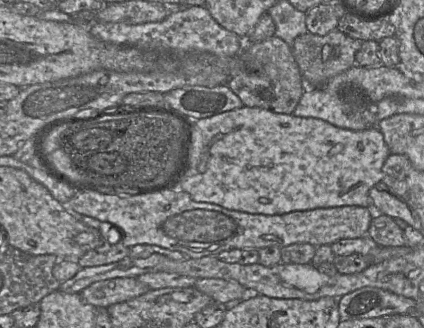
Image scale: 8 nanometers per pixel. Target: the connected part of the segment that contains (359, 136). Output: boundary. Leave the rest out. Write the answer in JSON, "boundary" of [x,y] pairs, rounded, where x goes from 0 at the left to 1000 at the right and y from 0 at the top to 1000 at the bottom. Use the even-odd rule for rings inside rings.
{"boundary":[[[583,323],[467,366],[448,369],[434,357],[446,390],[443,451],[429,518],[406,573],[443,588],[462,616],[623,655],[804,628],[880,634],[870,582],[901,555],[901,509],[920,473],[889,384],[833,399],[748,360]]]}

